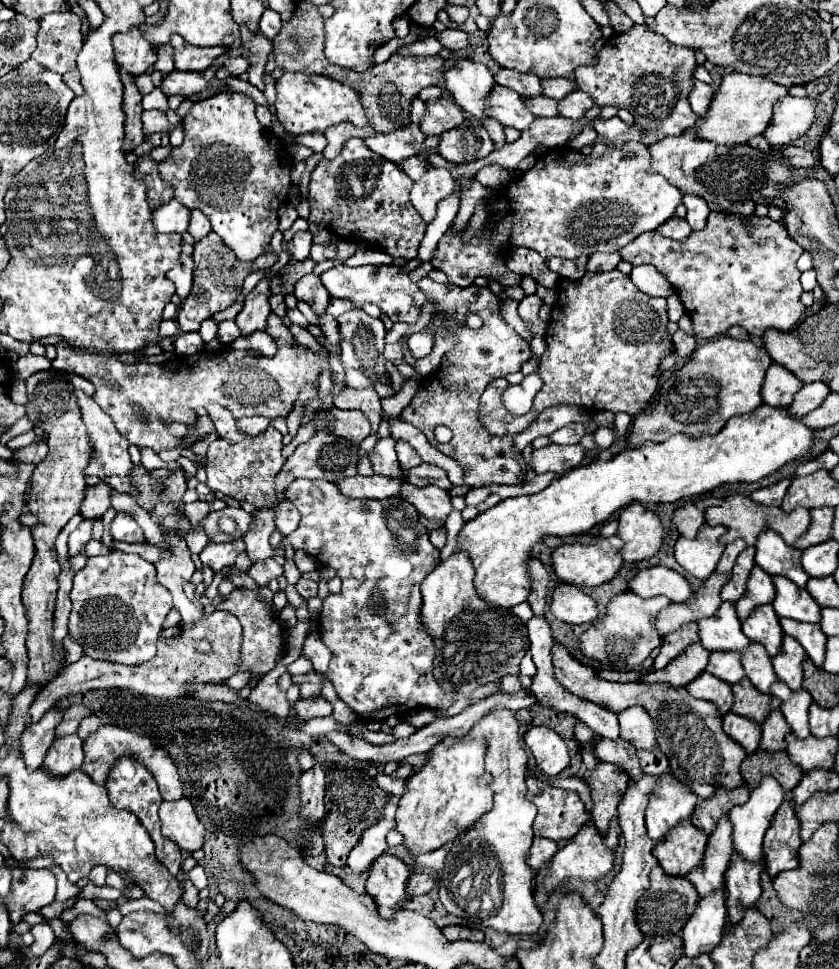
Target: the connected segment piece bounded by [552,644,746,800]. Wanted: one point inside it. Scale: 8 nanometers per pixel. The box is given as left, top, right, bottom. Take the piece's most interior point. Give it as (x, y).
(689, 731)

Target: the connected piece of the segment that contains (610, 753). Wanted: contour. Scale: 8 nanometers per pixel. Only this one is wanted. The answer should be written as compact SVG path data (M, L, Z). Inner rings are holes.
M594 736L594 752L600 760L622 766L630 774L630 778L638 778L638 774L642 774L640 760L636 756L634 746L622 738L608 740L602 736Z

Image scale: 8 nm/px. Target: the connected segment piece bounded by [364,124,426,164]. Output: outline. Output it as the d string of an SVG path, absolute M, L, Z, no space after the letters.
M408 124L404 130L394 130L390 134L376 134L372 138L364 138L366 146L380 154L382 158L400 164L410 156L418 156L424 146L424 134L418 124Z

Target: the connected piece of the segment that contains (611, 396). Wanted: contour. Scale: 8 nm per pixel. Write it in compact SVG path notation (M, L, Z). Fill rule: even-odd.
M620 270L586 274L582 280L562 278L558 282L558 302L546 330L546 354L540 358L542 390L536 394L530 412L514 416L506 410L502 394L508 388L504 378L494 380L480 400L480 420L494 436L516 436L524 432L546 408L570 404L608 412L640 414L648 396L658 386L656 370L672 348L666 332L666 300L640 292L630 276Z

